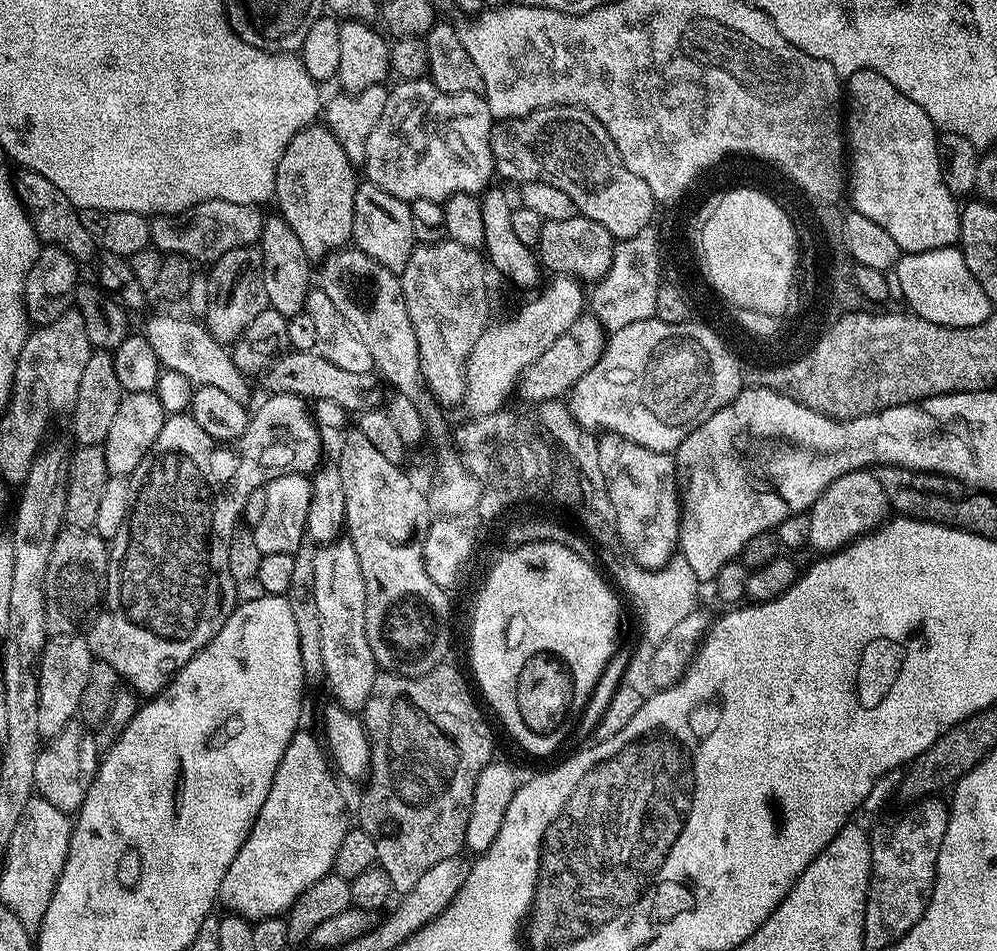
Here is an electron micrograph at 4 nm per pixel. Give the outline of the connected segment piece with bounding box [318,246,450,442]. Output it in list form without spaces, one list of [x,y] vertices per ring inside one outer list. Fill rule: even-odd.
[[[345,246],[335,252],[329,252],[327,256],[323,257],[321,264],[324,265],[318,268],[319,288],[330,298],[330,302],[334,302],[334,306],[338,306],[338,314],[342,314],[342,318],[346,318],[346,322],[354,330],[354,334],[358,334],[358,338],[362,338],[366,350],[370,350],[372,355],[375,371],[379,373],[384,382],[386,380],[396,388],[394,390],[399,395],[406,397],[418,410],[419,416],[423,420],[425,433],[430,440],[432,438],[436,442],[448,442],[450,425],[448,426],[443,414],[445,411],[433,399],[432,393],[428,391],[427,385],[424,383],[424,375],[421,373],[418,338],[414,326],[410,322],[410,314],[406,310],[404,291],[400,289],[400,276],[378,262],[374,262],[365,252],[355,246]]]

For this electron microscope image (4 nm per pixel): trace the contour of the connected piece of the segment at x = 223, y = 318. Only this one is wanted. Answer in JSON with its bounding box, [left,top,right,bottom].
[202,247,268,346]

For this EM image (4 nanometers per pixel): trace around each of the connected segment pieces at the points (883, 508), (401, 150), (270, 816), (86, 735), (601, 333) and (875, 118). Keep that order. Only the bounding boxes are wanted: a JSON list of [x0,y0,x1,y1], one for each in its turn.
[[806,470,889,554],[362,78,498,202],[219,730,350,922],[34,722,98,814],[522,314,606,406],[846,68,962,254]]

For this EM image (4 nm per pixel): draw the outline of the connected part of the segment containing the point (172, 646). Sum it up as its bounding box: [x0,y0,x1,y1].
[94,393,322,698]

